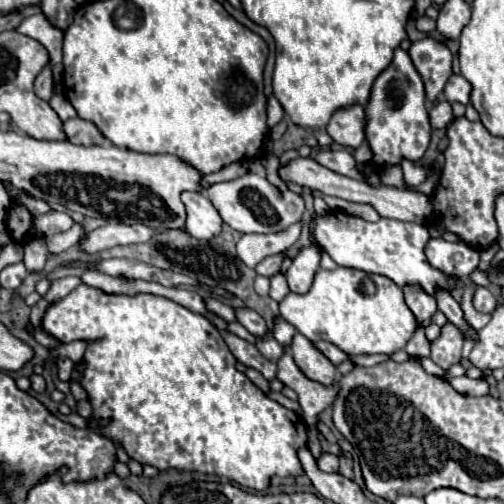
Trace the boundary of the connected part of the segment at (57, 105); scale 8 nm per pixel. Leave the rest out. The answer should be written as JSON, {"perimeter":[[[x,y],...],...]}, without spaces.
{"perimeter":[[[53,95],[49,103],[51,103],[51,107],[57,111],[57,115],[61,117],[61,121],[67,121],[67,119],[71,119],[71,117],[77,117],[77,111],[73,109],[73,105],[69,103],[67,97],[63,97],[63,95]]]}

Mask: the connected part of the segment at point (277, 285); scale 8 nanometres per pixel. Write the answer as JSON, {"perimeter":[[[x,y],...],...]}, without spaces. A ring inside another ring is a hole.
{"perimeter":[[[279,271],[271,277],[271,291],[269,291],[269,297],[285,297],[289,293],[289,287],[287,287],[287,281],[285,281],[285,275]]]}

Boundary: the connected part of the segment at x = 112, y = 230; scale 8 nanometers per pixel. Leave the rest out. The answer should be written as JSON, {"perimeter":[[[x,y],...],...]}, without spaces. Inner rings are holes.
{"perimeter":[[[113,223],[99,227],[87,235],[87,239],[81,241],[81,247],[89,253],[109,249],[115,245],[131,245],[131,243],[145,243],[155,235],[155,229],[149,229],[147,225],[125,225],[125,223]]]}

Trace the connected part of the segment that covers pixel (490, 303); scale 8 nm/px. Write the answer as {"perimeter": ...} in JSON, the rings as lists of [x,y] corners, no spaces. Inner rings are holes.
{"perimeter":[[[475,287],[473,307],[481,313],[493,313],[497,307],[497,297],[487,287]]]}

